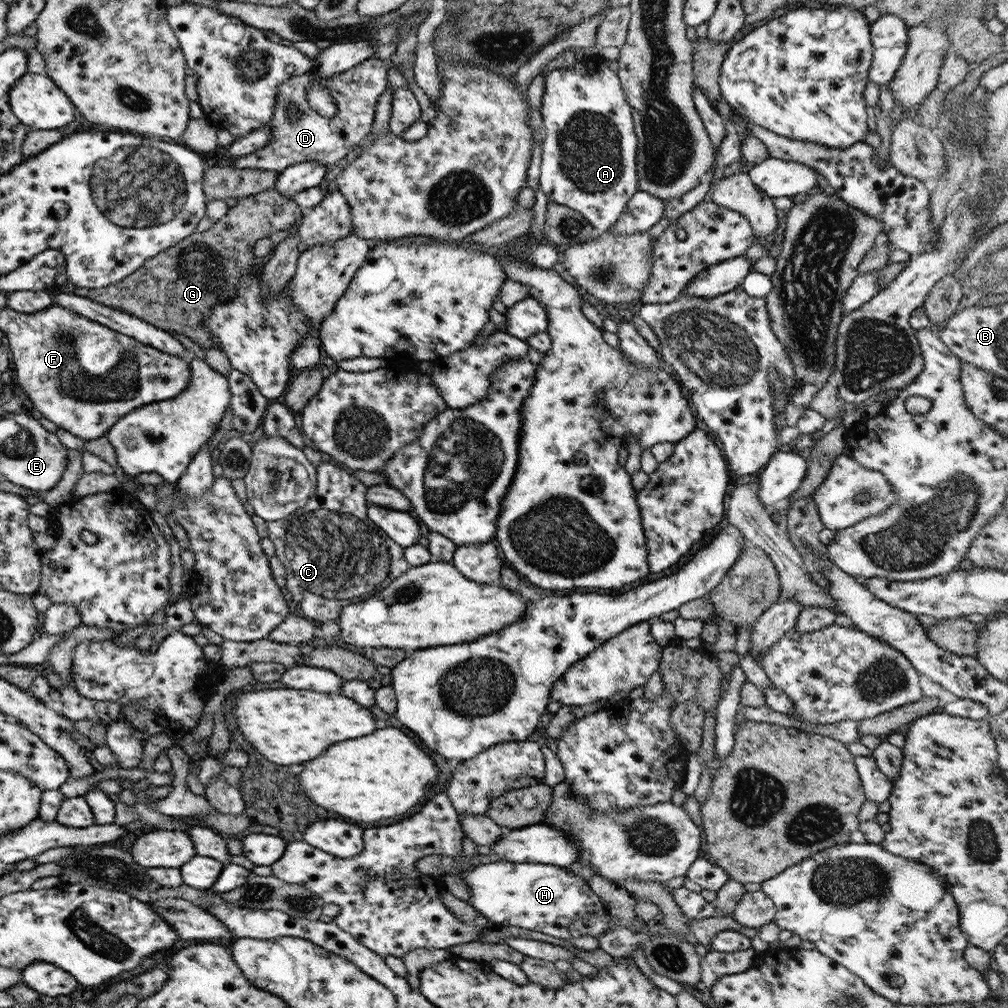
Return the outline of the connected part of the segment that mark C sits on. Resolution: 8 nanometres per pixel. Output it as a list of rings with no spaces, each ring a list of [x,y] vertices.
[[[321,462],[316,468],[314,483],[314,494],[304,505],[281,520],[266,522],[266,526],[267,538],[274,544],[275,557],[286,570],[285,589],[305,619],[319,625],[335,622],[345,606],[371,598],[411,566],[404,559],[404,548],[393,542],[366,517],[366,486],[355,479],[349,470],[338,464]]]

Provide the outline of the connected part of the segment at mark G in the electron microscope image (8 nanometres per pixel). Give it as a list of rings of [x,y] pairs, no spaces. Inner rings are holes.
[[[265,190],[257,194],[236,198],[236,203],[228,207],[225,214],[218,218],[210,228],[203,232],[191,233],[187,238],[177,242],[169,249],[163,250],[161,254],[147,259],[137,270],[129,276],[118,280],[116,283],[108,284],[103,288],[89,289],[87,298],[102,305],[126,312],[136,316],[155,328],[163,329],[165,332],[176,332],[188,336],[199,348],[218,348],[212,336],[206,328],[200,326],[203,317],[208,317],[210,308],[217,303],[222,305],[234,297],[238,280],[241,275],[253,272],[255,264],[260,260],[253,255],[253,246],[257,240],[265,240],[269,233],[277,230],[287,230],[295,219],[304,211],[295,204],[295,201],[281,196],[277,191]]]

